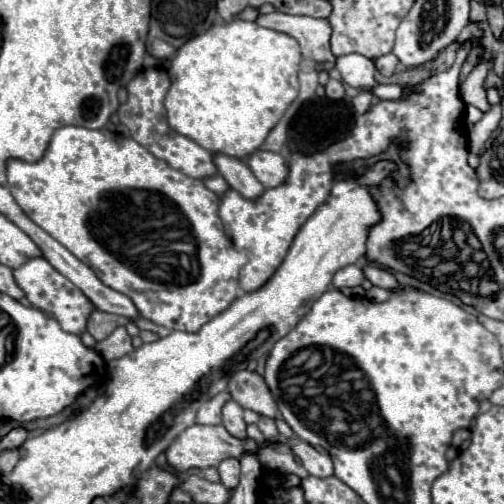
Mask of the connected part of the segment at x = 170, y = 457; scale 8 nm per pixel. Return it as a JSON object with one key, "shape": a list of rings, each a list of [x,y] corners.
{"shape":[[[193,424],[187,430],[183,430],[173,444],[167,448],[167,464],[173,466],[177,472],[187,472],[191,468],[209,468],[209,466],[217,466],[223,458],[241,458],[243,452],[257,452],[257,444],[247,438],[247,440],[237,440],[233,438],[223,426],[201,426],[201,424]]]}

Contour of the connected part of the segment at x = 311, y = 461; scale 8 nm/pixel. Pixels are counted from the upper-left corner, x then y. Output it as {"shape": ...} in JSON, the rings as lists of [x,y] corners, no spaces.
{"shape":[[[275,418],[277,428],[283,436],[283,440],[287,440],[287,446],[293,450],[293,454],[301,460],[303,468],[317,478],[327,478],[333,474],[333,462],[331,456],[327,452],[317,452],[311,444],[307,444],[305,440],[301,440],[299,436],[293,434],[293,430],[289,428],[289,424],[281,418]]]}

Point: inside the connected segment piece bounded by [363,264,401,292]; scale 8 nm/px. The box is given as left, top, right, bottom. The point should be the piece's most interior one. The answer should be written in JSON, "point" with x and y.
{"point":[379,276]}

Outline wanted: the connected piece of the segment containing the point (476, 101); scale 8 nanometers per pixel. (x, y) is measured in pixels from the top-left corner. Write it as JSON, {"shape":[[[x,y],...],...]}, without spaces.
{"shape":[[[491,60],[479,62],[467,76],[467,80],[461,84],[461,96],[465,104],[477,106],[481,112],[487,112],[491,106],[487,102],[486,89],[484,87],[487,72],[493,68]]]}

